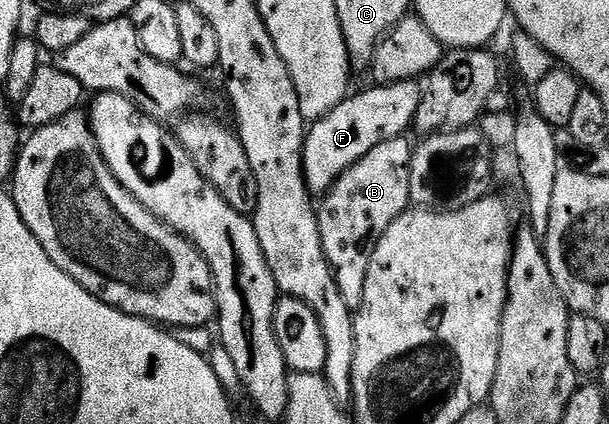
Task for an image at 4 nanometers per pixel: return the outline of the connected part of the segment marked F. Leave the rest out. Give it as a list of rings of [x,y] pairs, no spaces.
[[[399,80],[396,84],[371,87],[365,92],[358,93],[357,96],[356,93],[349,95],[347,100],[334,106],[334,110],[330,110],[330,114],[315,121],[307,129],[304,138],[304,181],[308,183],[309,192],[313,194],[327,192],[347,168],[354,166],[354,162],[358,162],[366,154],[370,154],[370,150],[374,150],[374,146],[378,146],[380,142],[392,140],[395,136],[404,136],[407,128],[413,127],[422,91],[421,85],[416,80]]]

